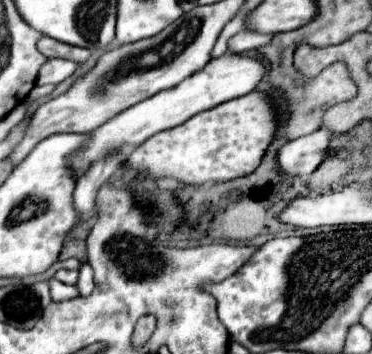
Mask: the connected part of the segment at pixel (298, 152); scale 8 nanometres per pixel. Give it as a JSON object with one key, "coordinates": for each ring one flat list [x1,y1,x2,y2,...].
{"coordinates":[[316,130,308,136,286,142,276,156,280,172,284,176,310,176,324,160,330,136,328,130]]}

